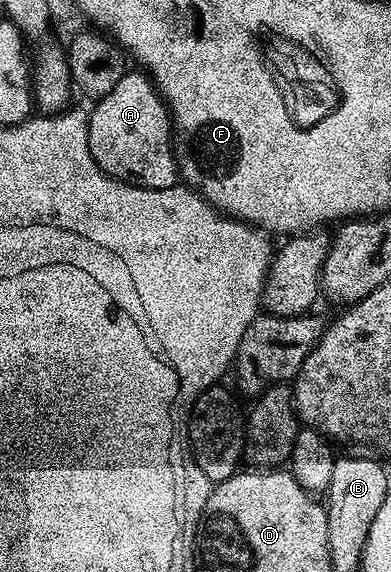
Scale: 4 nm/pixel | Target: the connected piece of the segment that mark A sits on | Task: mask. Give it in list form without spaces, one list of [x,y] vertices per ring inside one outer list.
[[[128,71],[118,81],[117,87],[109,91],[109,95],[98,98],[94,102],[95,110],[90,110],[87,119],[89,131],[89,151],[108,177],[116,177],[118,181],[124,181],[137,187],[146,189],[168,189],[180,180],[179,165],[175,162],[175,147],[173,144],[173,126],[171,114],[166,101],[159,96],[159,90],[155,88],[155,82],[147,76],[146,72]]]

